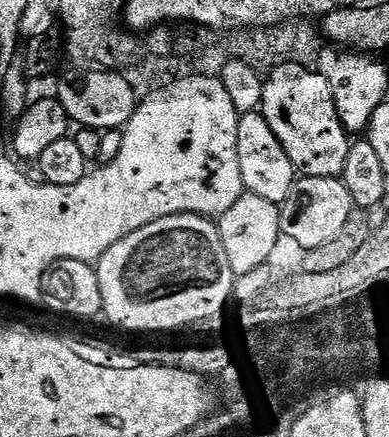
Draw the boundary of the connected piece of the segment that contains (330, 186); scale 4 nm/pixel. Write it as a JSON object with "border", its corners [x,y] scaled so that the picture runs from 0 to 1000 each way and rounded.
{"border":[[[799,400],[766,405],[758,407],[740,451],[715,476],[720,524],[728,540],[776,565],[779,577],[799,574],[833,561],[833,551],[853,551],[853,542],[864,542],[864,533],[874,533],[874,524],[884,519],[884,506],[905,499],[910,481],[905,451],[877,407],[846,410]]]}

